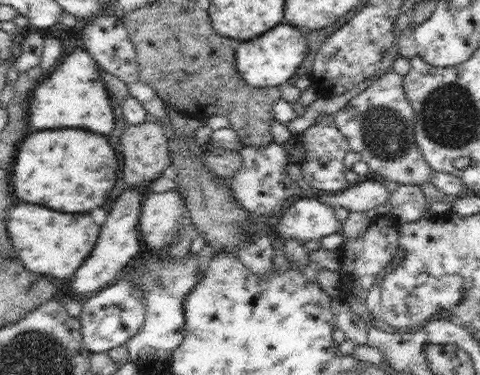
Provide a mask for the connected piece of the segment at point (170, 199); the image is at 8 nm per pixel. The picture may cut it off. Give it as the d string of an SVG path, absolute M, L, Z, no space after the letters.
M177 189L166 193L149 192L139 213L139 240L145 243L143 248L168 248L171 239L179 233L179 229L182 229L181 223L188 220L187 211L186 202Z

